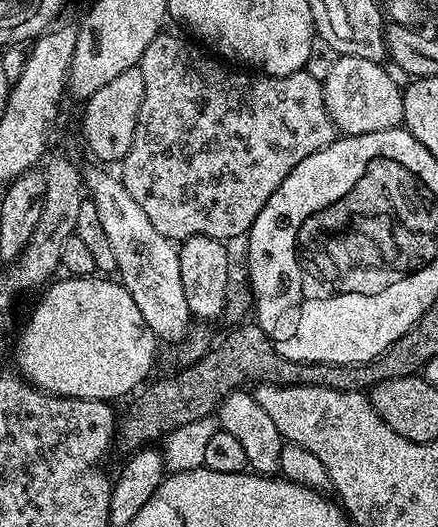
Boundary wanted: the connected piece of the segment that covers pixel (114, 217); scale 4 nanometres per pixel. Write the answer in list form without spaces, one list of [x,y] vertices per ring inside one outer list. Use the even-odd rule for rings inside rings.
[[[97,168],[101,170],[86,169],[83,174],[83,186],[87,191],[88,201],[95,204],[95,212],[99,212],[99,221],[103,223],[103,233],[107,235],[107,240],[111,243],[111,249],[115,252],[115,264],[117,265],[115,274],[121,285],[127,288],[127,292],[131,292],[131,300],[135,300],[135,305],[138,306],[140,314],[143,315],[143,320],[147,320],[147,328],[151,328],[151,332],[156,334],[162,343],[177,342],[189,330],[189,322],[191,323],[191,315],[187,308],[187,296],[183,296],[183,276],[179,276],[179,256],[177,255],[178,247],[151,225],[151,220],[147,220],[147,216],[143,212],[143,208],[139,208],[139,203],[131,197],[131,192],[127,192],[127,188],[121,183],[120,177],[116,173],[108,174],[108,169]]]

